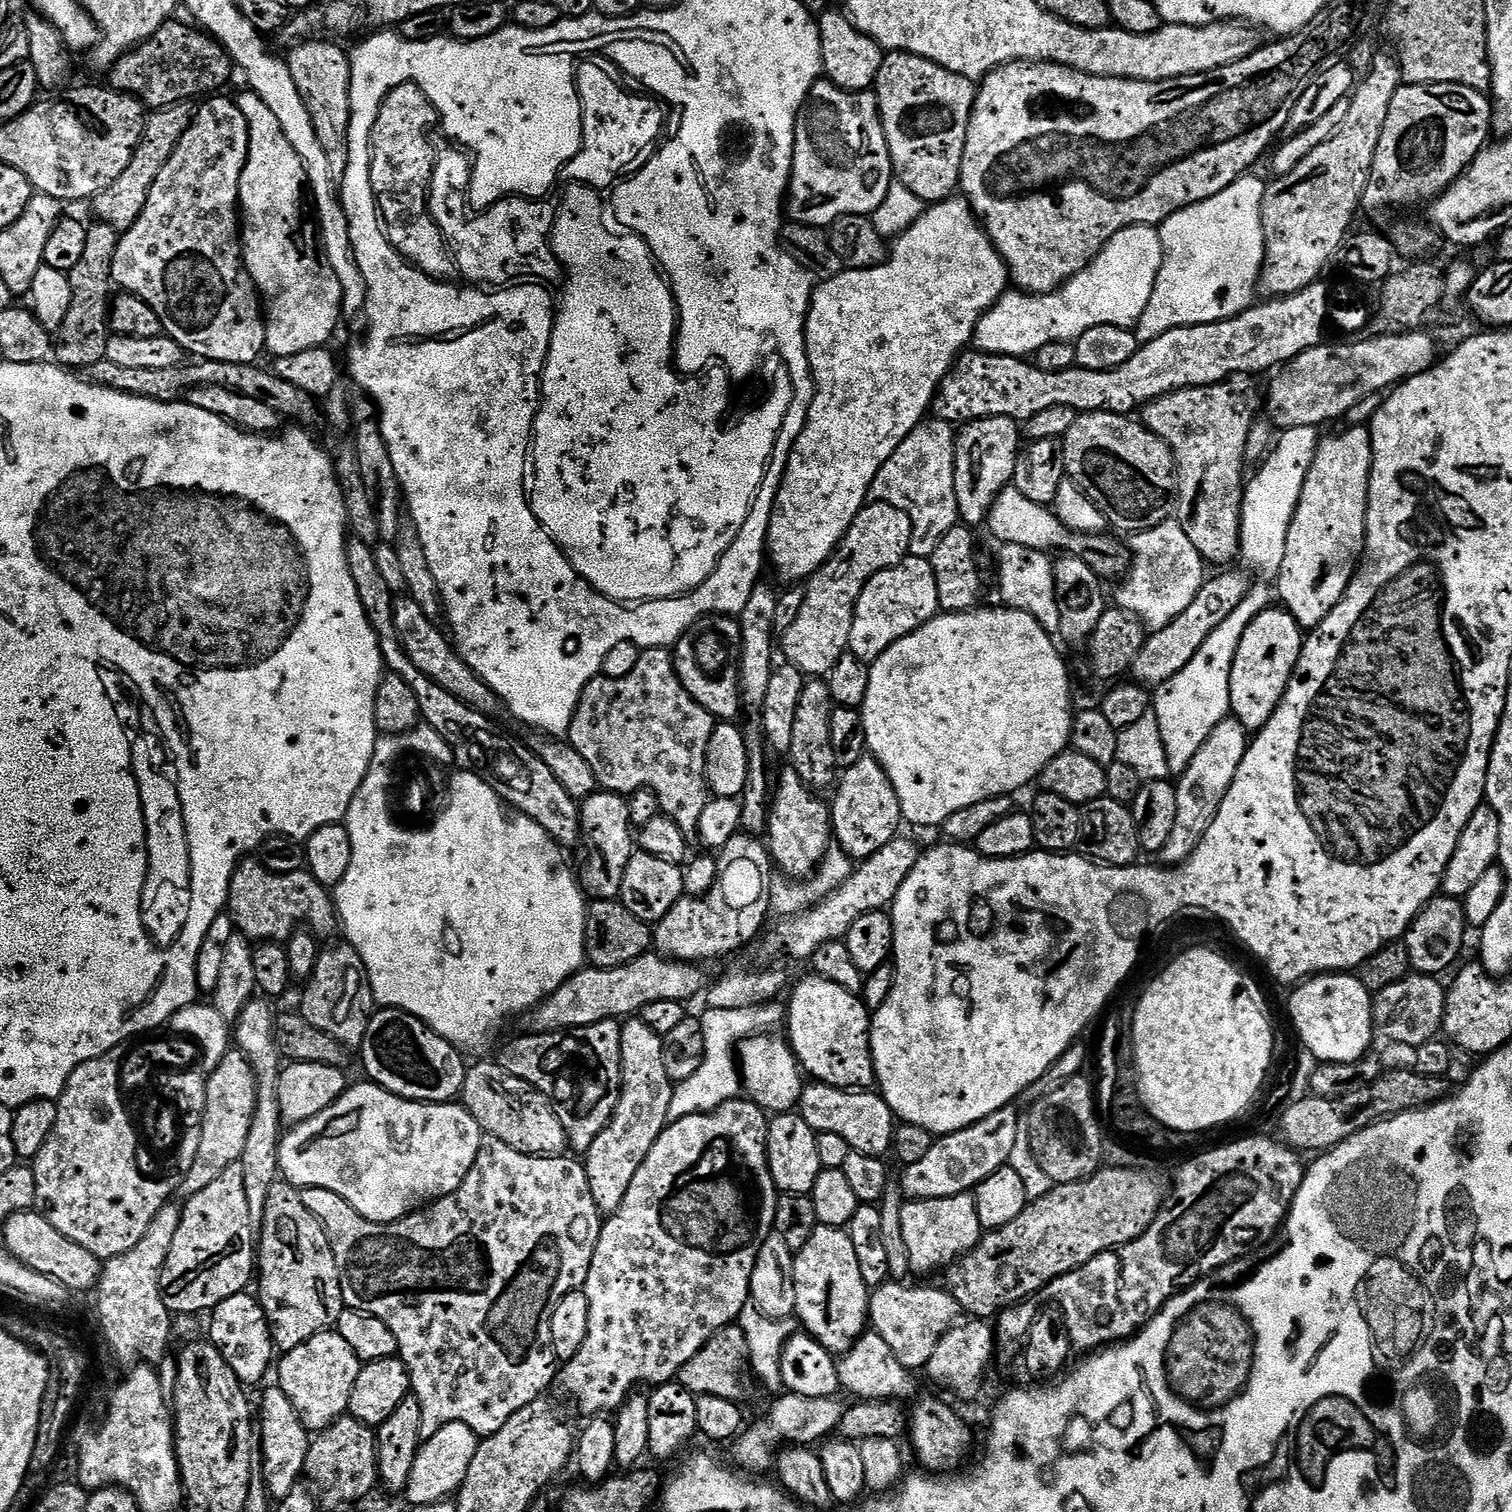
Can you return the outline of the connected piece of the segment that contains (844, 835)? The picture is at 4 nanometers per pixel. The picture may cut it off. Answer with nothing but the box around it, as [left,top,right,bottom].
[830,754,902,862]

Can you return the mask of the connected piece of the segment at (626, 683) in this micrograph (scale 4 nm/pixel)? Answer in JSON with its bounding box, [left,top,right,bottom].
[566,648,717,834]

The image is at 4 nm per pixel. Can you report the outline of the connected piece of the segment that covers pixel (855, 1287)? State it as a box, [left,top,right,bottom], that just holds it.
[792,1226,870,1354]

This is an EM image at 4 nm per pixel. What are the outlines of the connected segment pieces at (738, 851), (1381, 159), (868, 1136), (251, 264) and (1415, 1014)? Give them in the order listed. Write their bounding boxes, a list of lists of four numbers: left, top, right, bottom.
[[654,834,774,962],[1363,84,1492,208],[798,1082,894,1156],[235,90,342,357],[1372,974,1448,1049]]

